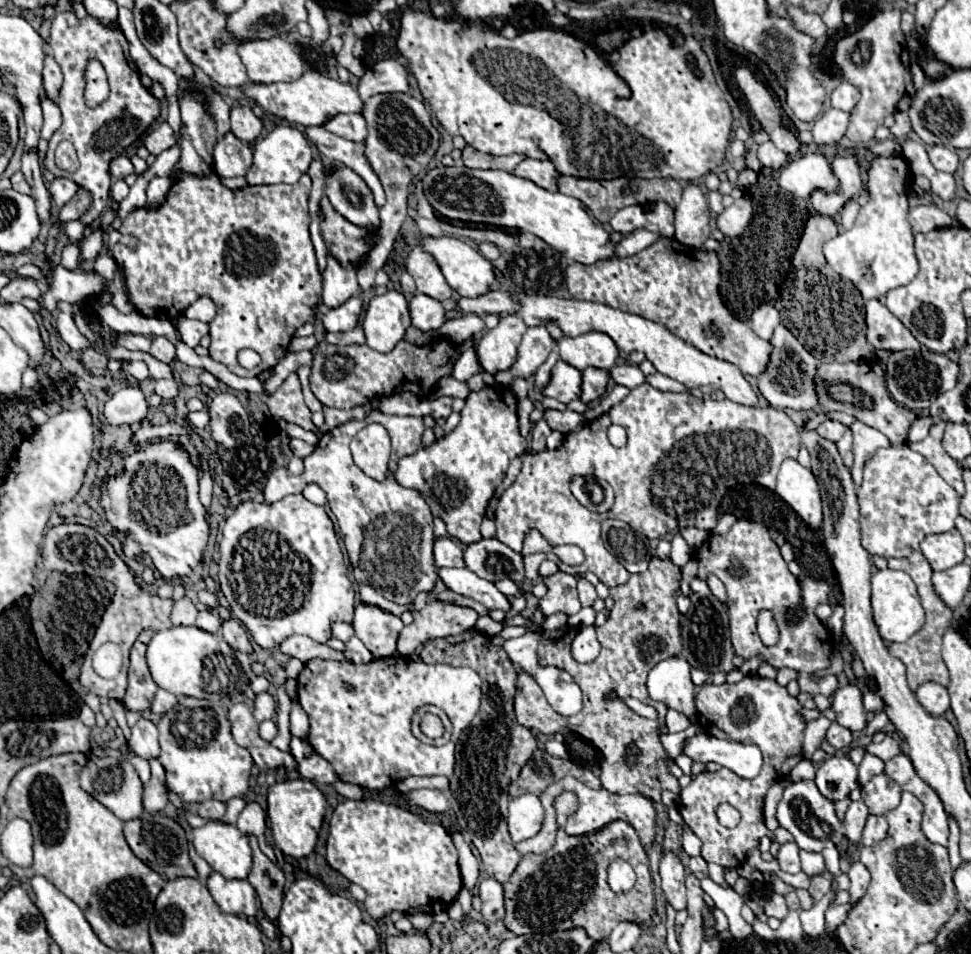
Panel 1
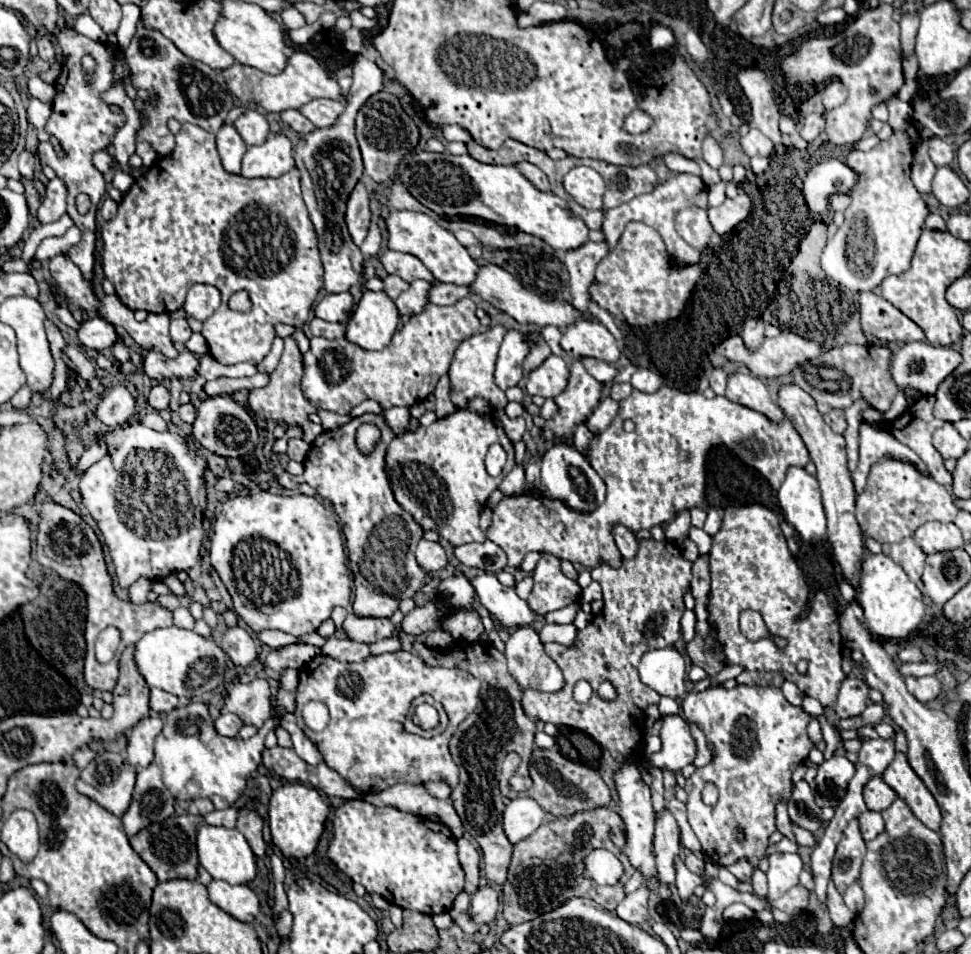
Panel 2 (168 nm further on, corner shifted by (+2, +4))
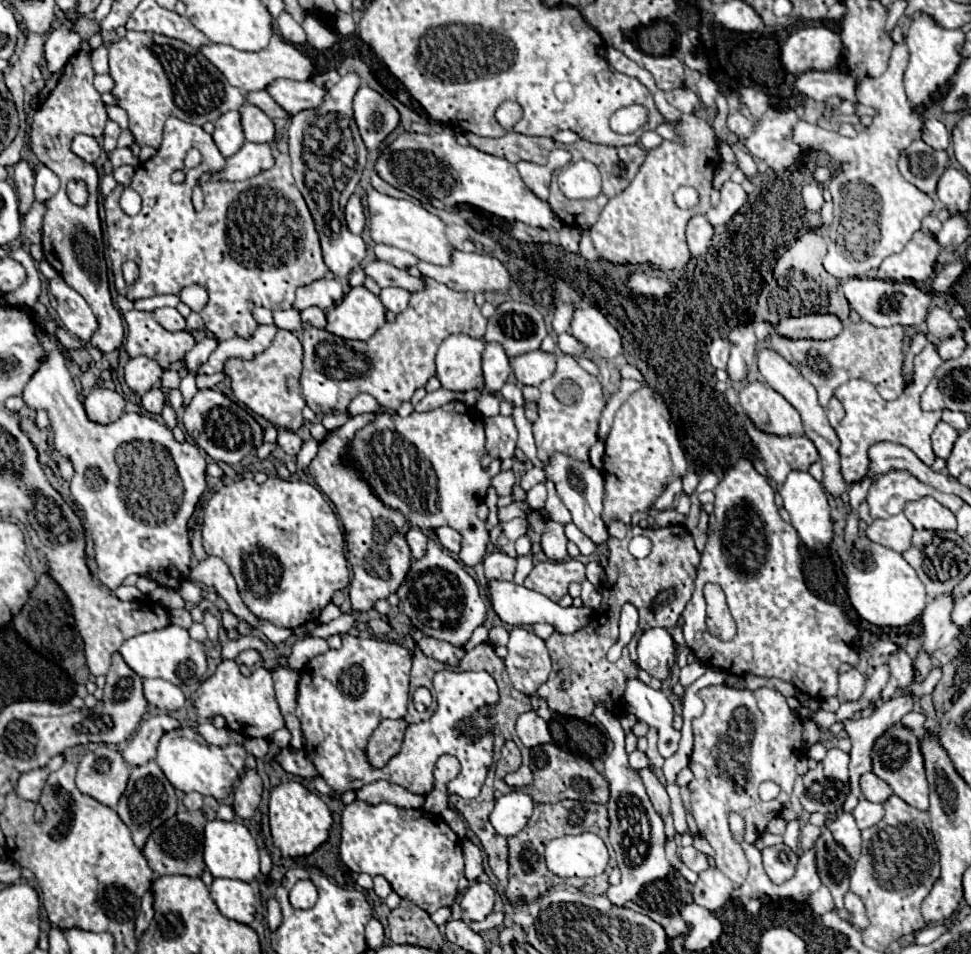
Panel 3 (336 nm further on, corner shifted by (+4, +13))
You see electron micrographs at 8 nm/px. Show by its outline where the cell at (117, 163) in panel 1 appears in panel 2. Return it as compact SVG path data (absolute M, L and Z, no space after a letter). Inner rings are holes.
M100 150L100 152L96 152L94 156L92 156L92 162L94 162L94 166L102 172L102 174L106 174L106 172L112 172L114 168L116 168L116 162L114 162L114 158L108 154L108 152L104 152L104 150Z

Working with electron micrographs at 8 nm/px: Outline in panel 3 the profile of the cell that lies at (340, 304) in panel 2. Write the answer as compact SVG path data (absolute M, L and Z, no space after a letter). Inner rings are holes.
M318 279L310 285L304 285L296 293L294 309L302 311L308 307L320 307L320 309L330 309L340 305L344 299L344 291L338 279Z

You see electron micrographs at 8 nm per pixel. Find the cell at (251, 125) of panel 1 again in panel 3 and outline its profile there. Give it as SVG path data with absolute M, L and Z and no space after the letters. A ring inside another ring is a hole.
M244 103L240 107L240 121L242 121L246 141L270 143L274 139L274 123L272 123L272 119L262 109L258 109L256 105Z

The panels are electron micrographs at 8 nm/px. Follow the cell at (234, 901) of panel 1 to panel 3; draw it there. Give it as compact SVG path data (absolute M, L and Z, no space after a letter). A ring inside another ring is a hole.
M214 879L210 885L210 895L224 917L246 925L254 921L256 895L250 883L244 883L238 879Z

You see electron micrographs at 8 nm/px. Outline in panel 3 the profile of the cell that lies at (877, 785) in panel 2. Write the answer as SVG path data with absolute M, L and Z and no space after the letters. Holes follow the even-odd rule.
M864 773L860 777L860 789L862 795L872 803L884 803L892 795L890 785L884 783L880 777L876 777L874 773Z

